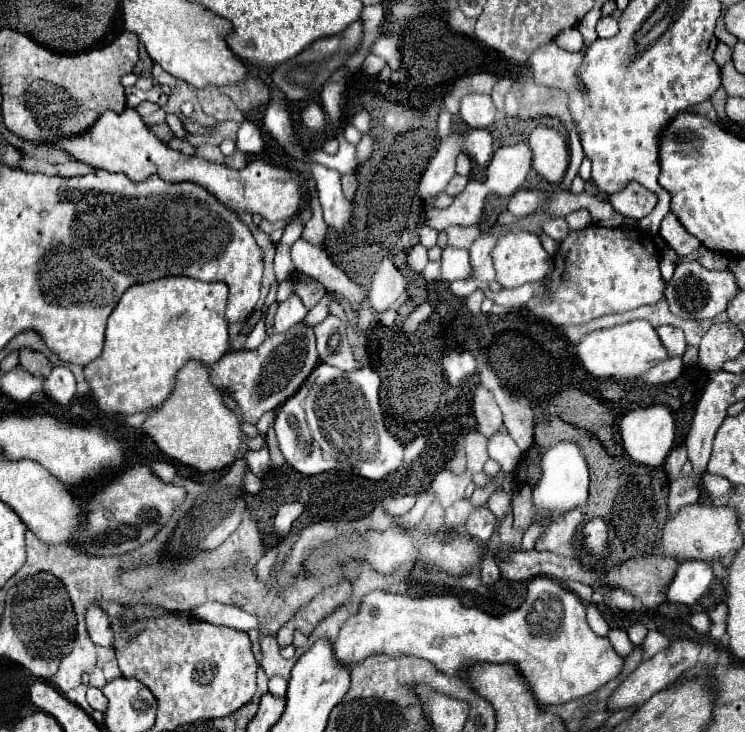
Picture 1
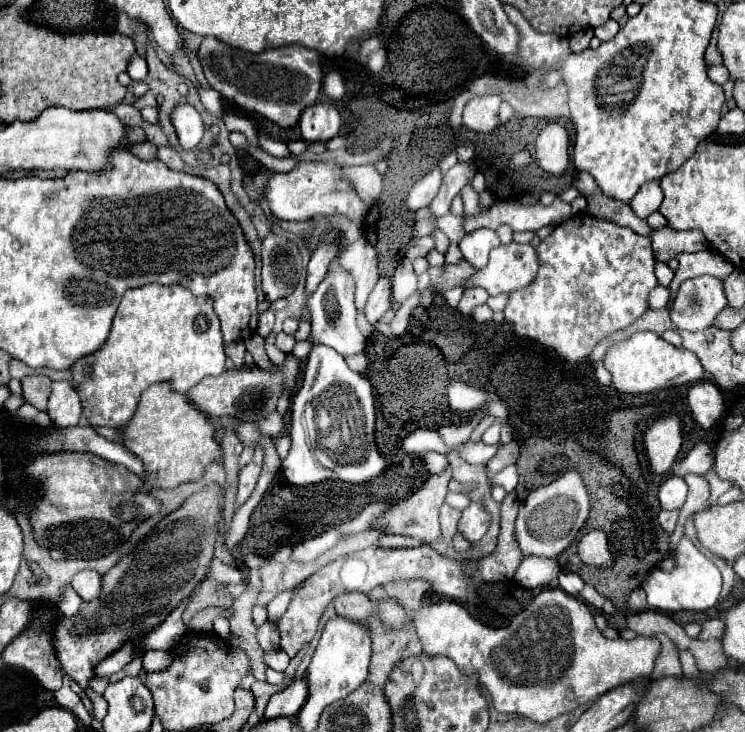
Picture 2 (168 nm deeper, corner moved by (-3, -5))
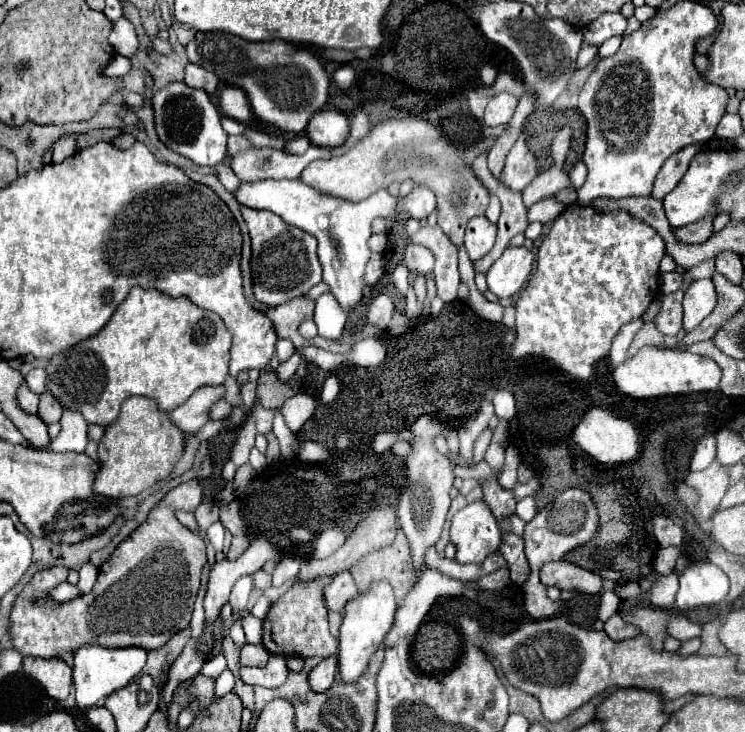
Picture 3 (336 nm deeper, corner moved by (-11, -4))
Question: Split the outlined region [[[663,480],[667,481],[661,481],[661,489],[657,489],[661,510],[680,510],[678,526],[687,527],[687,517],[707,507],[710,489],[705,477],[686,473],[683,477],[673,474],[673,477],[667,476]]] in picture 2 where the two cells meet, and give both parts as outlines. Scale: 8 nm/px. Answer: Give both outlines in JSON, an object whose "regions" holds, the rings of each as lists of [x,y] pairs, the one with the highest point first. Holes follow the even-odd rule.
{"regions":[[[[686,473],[683,476],[685,483],[689,486],[688,495],[684,503],[684,507],[680,509],[678,526],[687,527],[687,517],[695,511],[701,511],[707,507],[707,499],[709,499],[709,485],[705,477],[700,474]]],[[[673,474],[673,477],[665,477],[667,481],[661,481],[661,489],[659,491],[659,506],[661,510],[671,511],[680,510],[684,507],[686,501],[689,486],[685,483],[683,477],[679,477]]]]}

